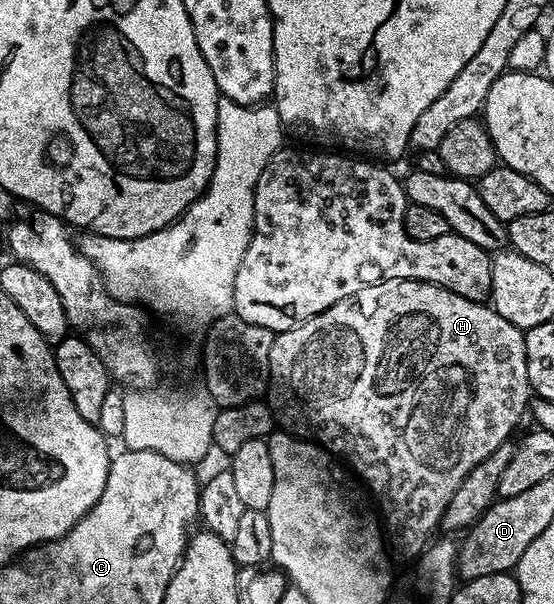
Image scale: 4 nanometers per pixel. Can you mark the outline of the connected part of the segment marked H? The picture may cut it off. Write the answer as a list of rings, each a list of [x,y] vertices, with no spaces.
[[[384,280],[381,284],[372,284],[352,292],[347,298],[335,302],[327,310],[315,314],[309,320],[296,324],[291,330],[276,333],[271,346],[269,359],[269,384],[271,392],[277,395],[275,412],[285,419],[284,427],[302,438],[316,442],[330,453],[342,456],[359,475],[365,479],[367,487],[377,499],[380,519],[387,533],[388,543],[401,556],[420,557],[434,539],[433,531],[441,528],[447,506],[455,498],[455,490],[495,450],[504,440],[510,439],[531,404],[531,389],[527,378],[527,346],[525,332],[517,328],[507,318],[503,318],[488,303],[468,300],[438,284],[428,284],[422,280]]]

